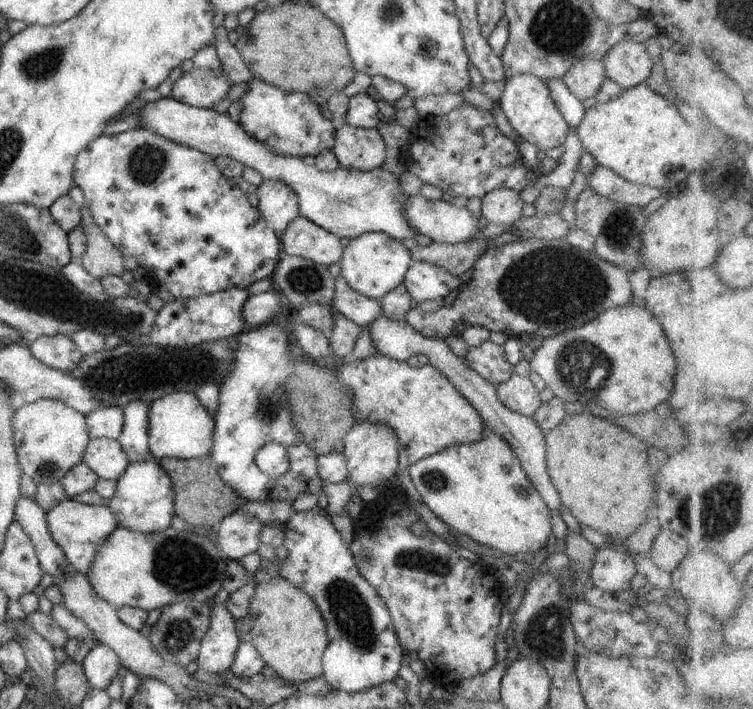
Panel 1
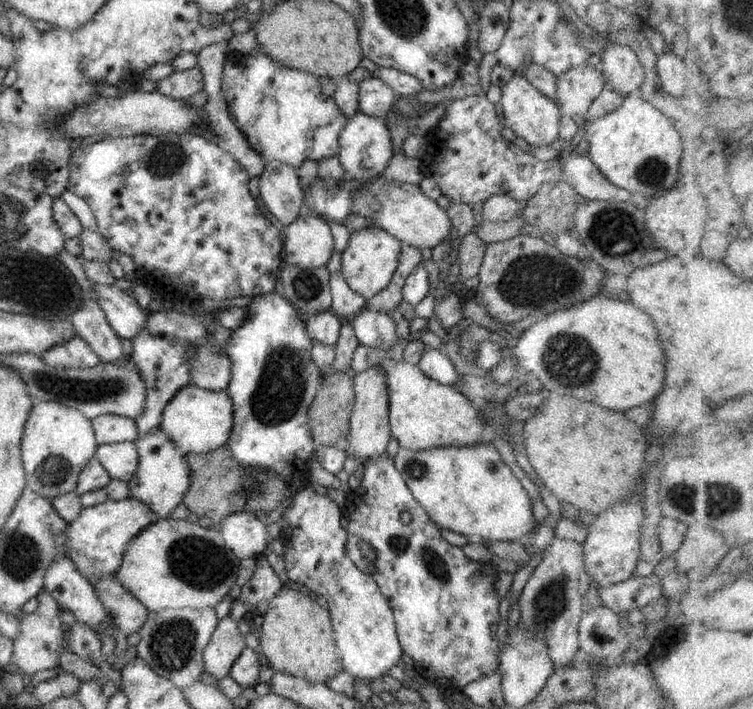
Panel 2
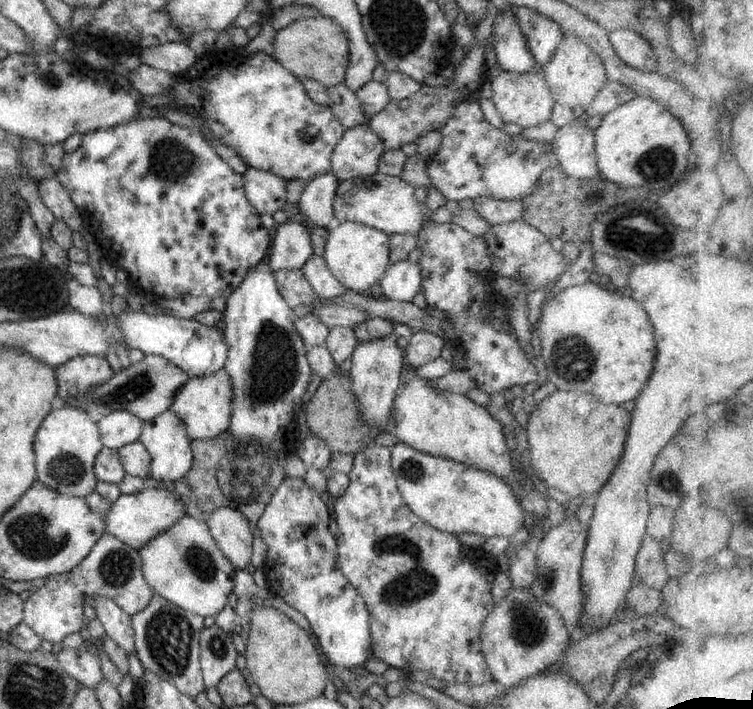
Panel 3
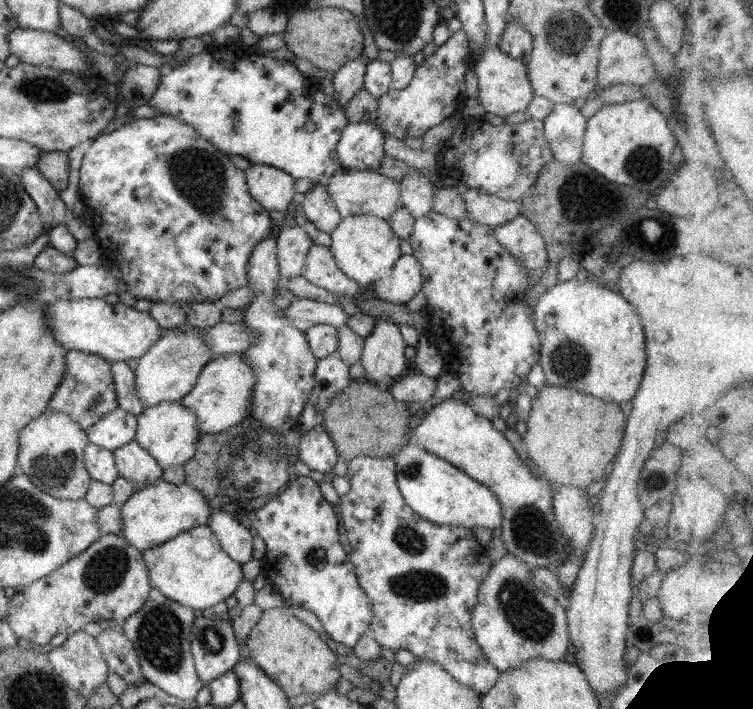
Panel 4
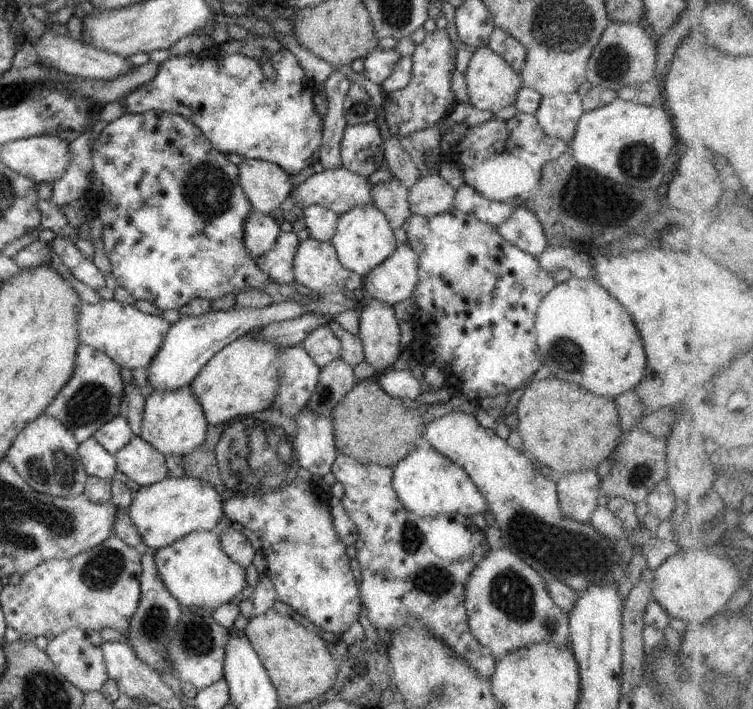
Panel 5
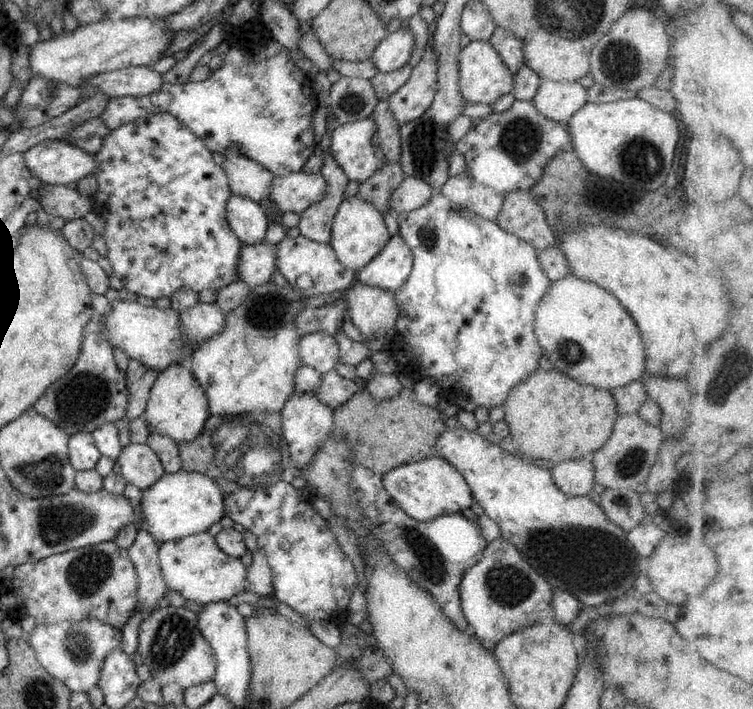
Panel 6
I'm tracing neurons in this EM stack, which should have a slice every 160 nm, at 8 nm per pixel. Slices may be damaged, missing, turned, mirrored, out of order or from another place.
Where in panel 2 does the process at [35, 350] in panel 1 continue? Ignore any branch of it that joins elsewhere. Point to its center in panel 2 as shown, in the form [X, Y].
[77, 354]

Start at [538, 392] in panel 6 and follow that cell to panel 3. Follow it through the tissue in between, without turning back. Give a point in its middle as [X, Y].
[575, 442]

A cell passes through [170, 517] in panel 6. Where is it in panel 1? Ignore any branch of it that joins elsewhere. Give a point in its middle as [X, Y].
[79, 529]

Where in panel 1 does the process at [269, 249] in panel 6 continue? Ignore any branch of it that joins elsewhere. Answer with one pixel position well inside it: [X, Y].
[303, 238]

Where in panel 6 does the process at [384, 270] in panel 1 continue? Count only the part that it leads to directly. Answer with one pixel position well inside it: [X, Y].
[358, 233]

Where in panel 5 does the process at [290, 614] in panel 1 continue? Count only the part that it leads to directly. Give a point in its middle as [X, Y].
[302, 667]

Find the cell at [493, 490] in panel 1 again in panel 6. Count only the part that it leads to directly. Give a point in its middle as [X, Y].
[424, 490]

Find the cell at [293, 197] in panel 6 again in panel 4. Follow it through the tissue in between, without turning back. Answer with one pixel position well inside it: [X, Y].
[354, 192]

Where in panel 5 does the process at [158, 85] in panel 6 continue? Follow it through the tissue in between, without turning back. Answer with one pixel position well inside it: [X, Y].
[65, 53]

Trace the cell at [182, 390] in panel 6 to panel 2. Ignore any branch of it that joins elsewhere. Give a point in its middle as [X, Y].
[163, 480]

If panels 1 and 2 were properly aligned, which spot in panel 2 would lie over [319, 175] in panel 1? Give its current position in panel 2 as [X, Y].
[320, 172]

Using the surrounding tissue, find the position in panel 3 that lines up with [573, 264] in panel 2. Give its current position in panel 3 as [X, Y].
[580, 262]

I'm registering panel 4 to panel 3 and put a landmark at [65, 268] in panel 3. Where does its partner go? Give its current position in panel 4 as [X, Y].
[65, 263]

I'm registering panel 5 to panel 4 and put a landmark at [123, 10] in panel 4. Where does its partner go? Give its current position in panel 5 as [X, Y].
[123, 10]

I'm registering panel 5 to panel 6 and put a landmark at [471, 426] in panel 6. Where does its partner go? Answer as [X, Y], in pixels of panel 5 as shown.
[473, 422]

